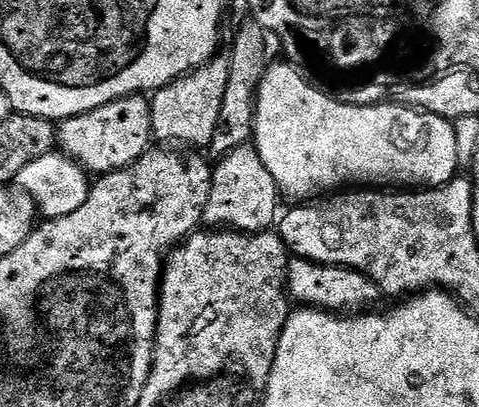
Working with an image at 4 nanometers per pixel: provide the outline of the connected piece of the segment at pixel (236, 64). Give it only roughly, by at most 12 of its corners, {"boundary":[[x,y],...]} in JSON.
{"boundary":[[247,22],[228,56],[213,157],[253,139],[266,33]]}

